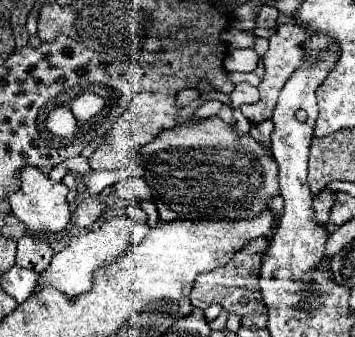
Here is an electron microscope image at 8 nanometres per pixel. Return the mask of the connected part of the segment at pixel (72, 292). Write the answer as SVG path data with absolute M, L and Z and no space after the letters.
M113 216L107 222L103 222L103 226L95 228L87 234L79 234L79 236L71 238L71 242L53 256L49 268L45 272L41 272L43 278L39 280L37 290L43 286L65 288L65 294L69 298L75 298L75 296L87 292L93 282L93 270L97 270L97 266L103 266L105 262L109 262L109 258L117 258L117 254L125 252L129 246L129 236L131 236L131 218Z

